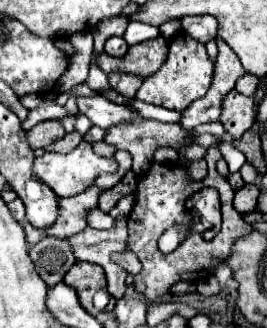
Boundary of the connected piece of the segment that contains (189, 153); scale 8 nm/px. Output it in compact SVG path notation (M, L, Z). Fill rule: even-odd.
M196 143L188 145L188 147L184 147L184 149L180 149L180 151L178 151L180 159L186 159L186 161L190 161L190 159L198 161L204 157L204 153L206 153L206 147L202 147L202 145L198 145Z

